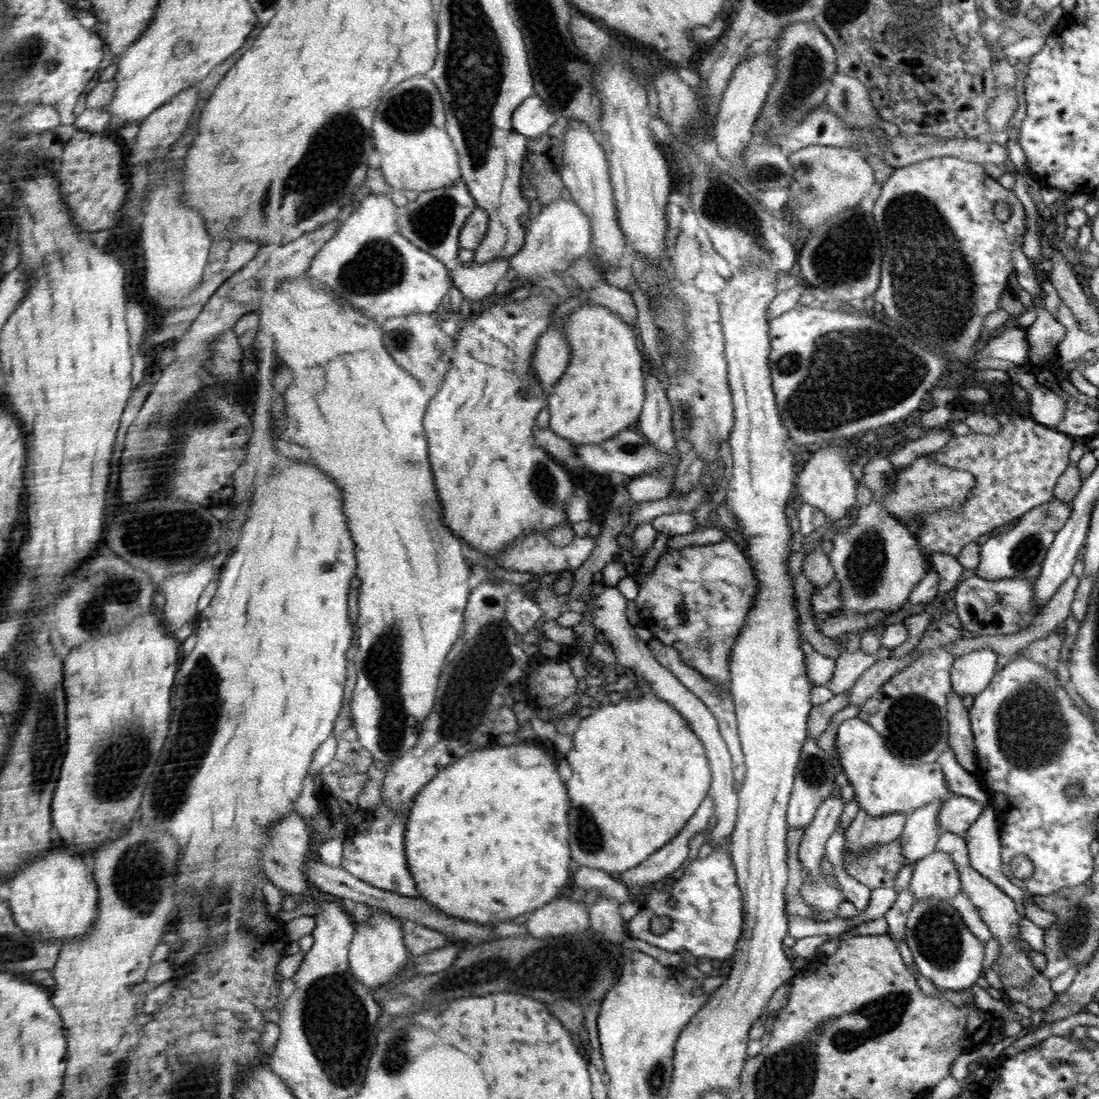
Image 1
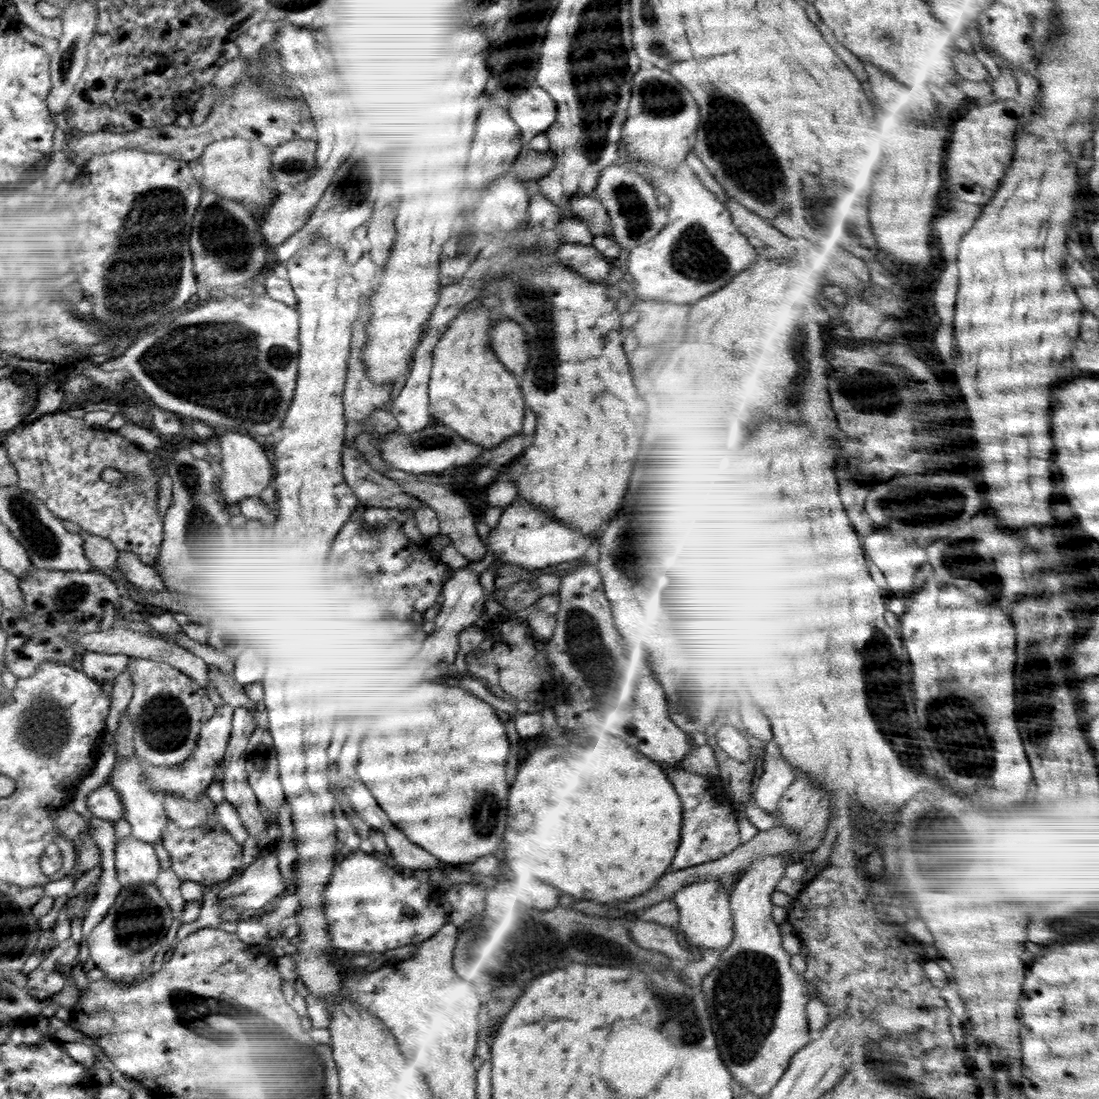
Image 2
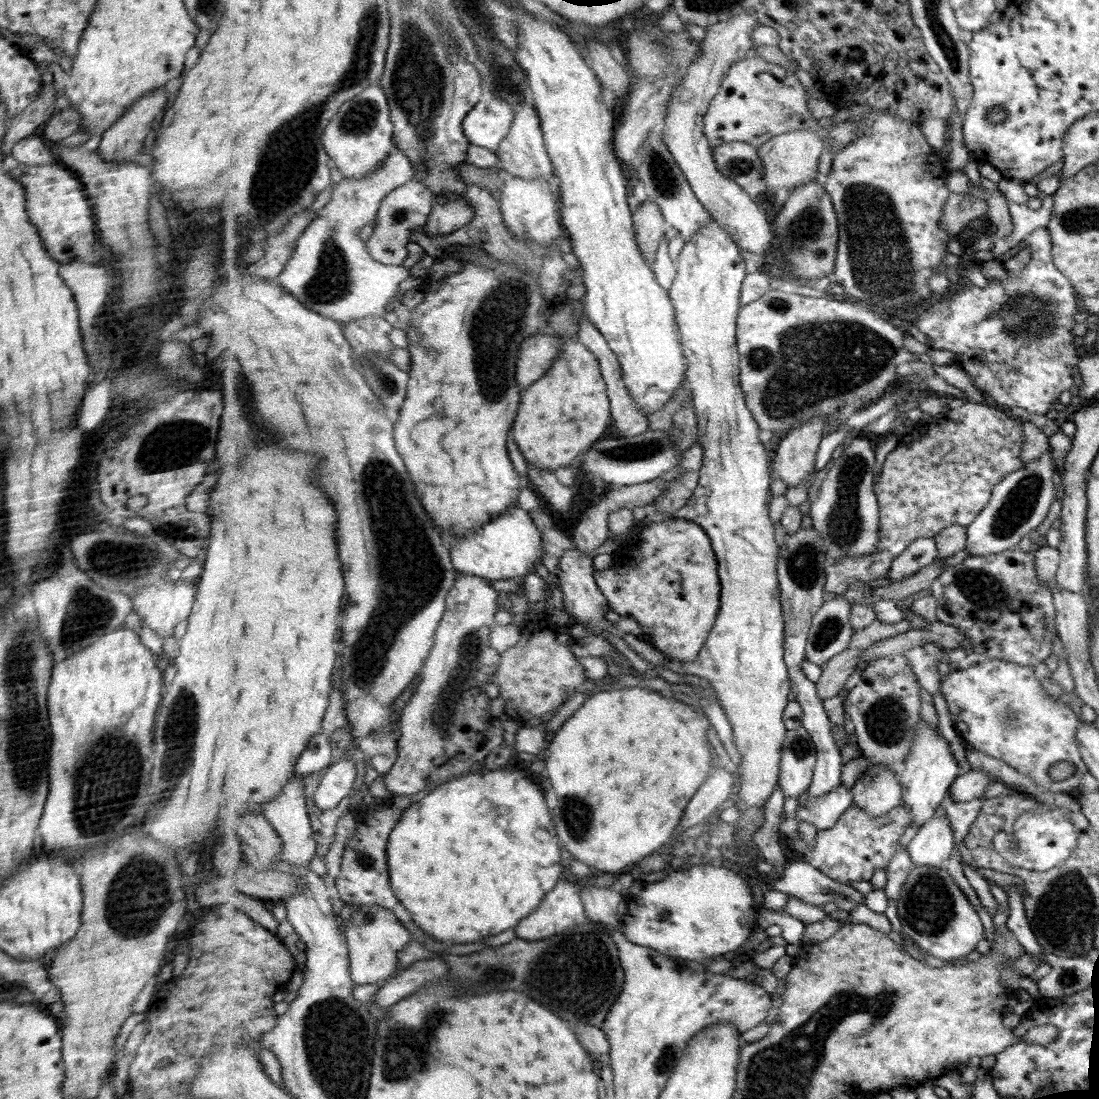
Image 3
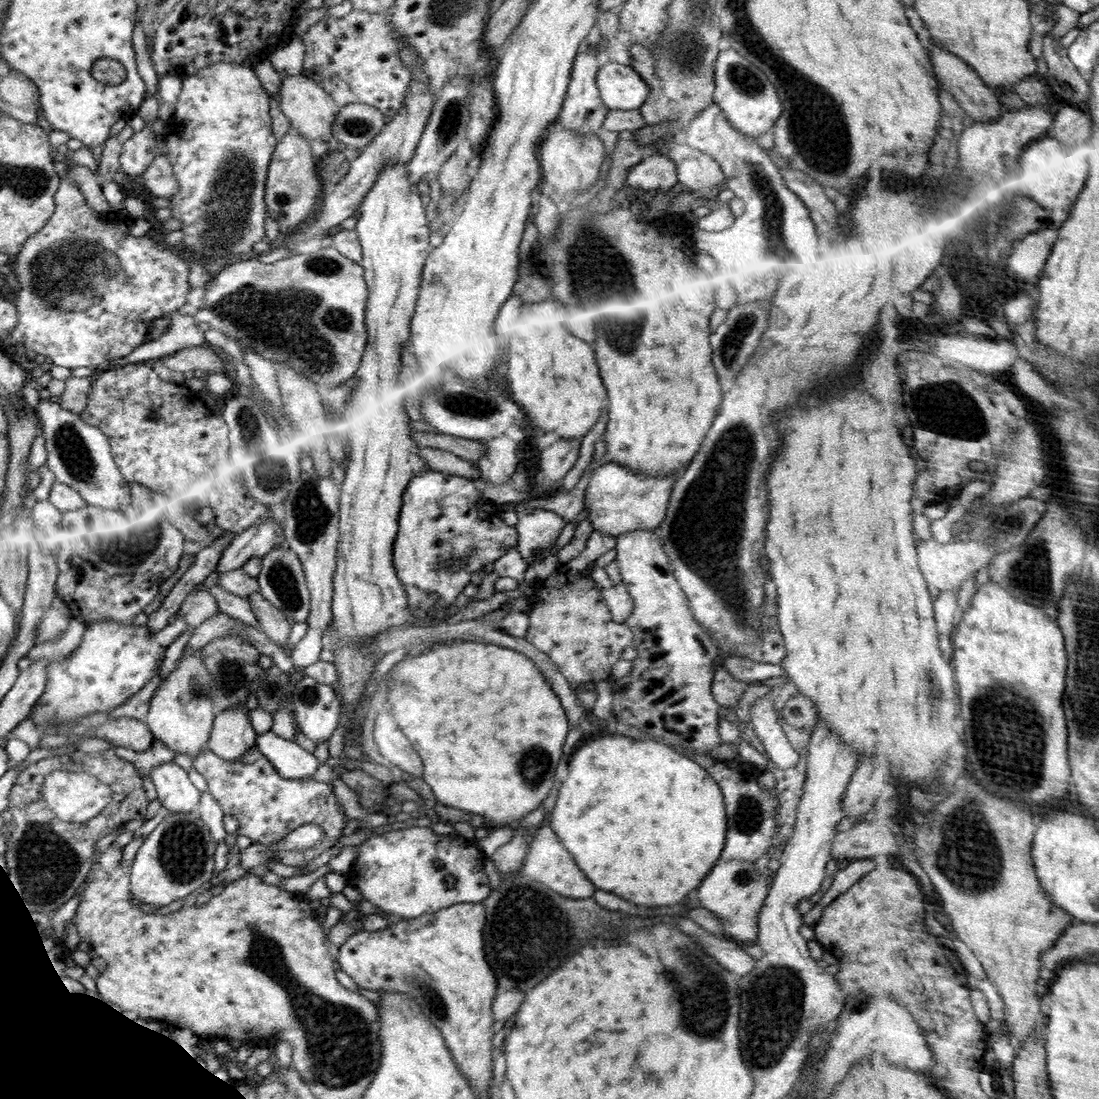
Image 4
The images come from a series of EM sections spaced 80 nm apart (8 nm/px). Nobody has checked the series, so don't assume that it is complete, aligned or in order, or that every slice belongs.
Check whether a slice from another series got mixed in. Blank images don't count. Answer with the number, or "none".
none

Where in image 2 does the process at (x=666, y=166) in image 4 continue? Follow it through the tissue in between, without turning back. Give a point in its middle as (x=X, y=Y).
(x=590, y=210)

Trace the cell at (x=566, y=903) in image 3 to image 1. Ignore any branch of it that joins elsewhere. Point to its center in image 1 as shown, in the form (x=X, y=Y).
(x=561, y=917)

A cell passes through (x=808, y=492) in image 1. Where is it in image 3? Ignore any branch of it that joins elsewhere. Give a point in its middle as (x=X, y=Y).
(x=794, y=459)

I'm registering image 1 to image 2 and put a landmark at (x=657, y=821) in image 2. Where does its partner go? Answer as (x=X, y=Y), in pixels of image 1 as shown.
(x=424, y=846)

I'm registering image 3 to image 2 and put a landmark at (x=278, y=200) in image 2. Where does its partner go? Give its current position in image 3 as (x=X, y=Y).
(x=747, y=202)

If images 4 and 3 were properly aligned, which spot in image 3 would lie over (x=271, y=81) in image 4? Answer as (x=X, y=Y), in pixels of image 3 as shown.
(x=834, y=120)

